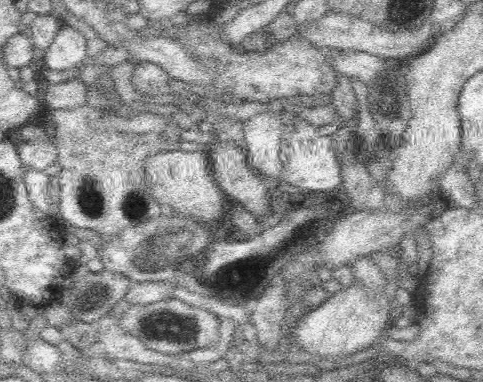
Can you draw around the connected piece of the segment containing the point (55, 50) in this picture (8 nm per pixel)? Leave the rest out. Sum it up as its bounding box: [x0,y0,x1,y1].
[44,22,96,72]

